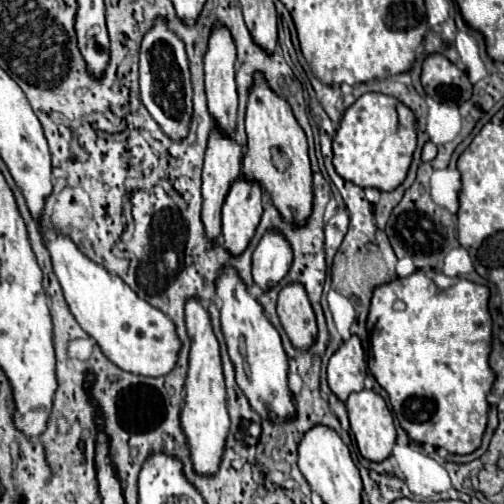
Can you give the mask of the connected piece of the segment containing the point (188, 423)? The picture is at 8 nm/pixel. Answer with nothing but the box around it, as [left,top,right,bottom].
[180,298,228,474]

